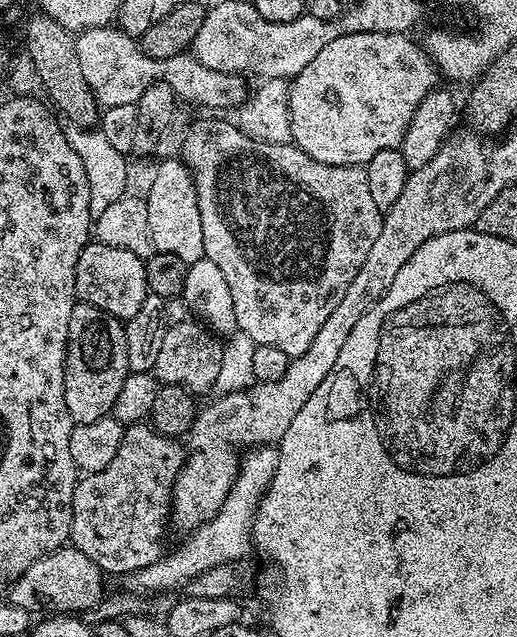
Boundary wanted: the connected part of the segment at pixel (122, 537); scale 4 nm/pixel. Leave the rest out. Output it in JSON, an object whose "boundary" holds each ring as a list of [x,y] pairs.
{"boundary":[[[151,424],[129,425],[114,460],[102,472],[83,475],[76,483],[71,545],[86,552],[108,576],[131,576],[161,561],[166,549],[160,537],[170,526],[172,486],[185,457],[185,447],[177,439],[162,436]]]}

